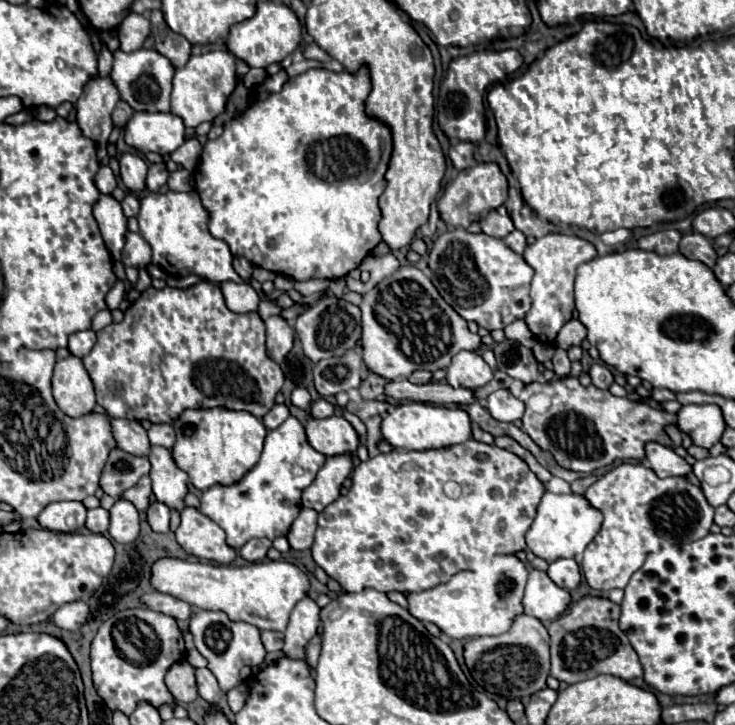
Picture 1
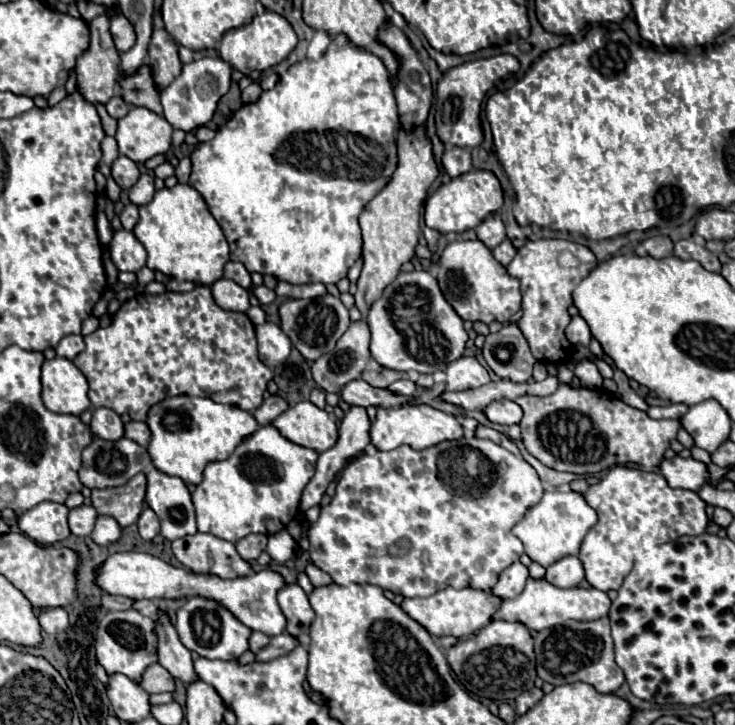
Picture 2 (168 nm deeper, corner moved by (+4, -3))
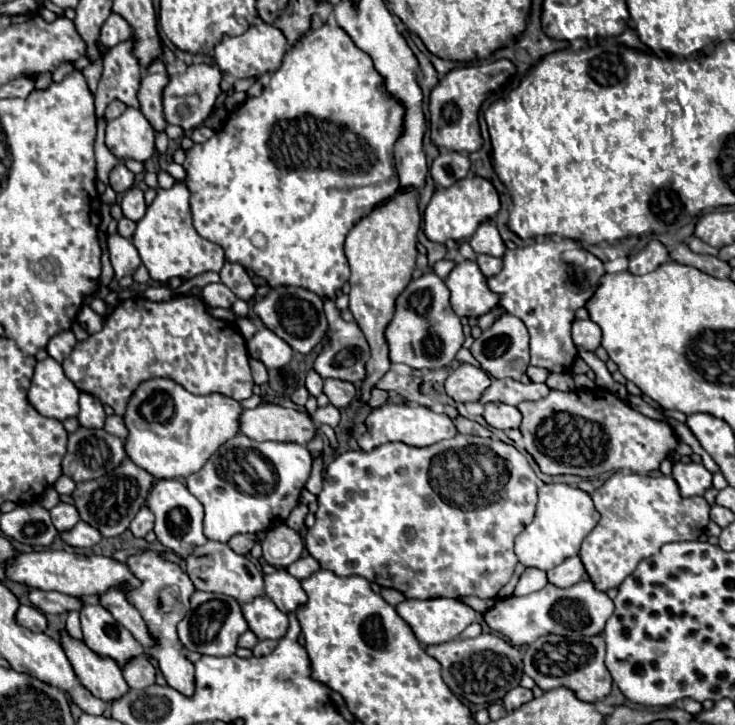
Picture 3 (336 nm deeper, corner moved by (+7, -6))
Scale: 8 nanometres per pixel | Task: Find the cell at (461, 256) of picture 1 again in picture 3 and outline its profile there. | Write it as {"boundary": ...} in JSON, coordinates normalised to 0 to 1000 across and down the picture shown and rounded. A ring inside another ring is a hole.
{"boundary":[[[646,360],[622,363],[605,393],[614,401],[614,423],[624,437],[654,437],[679,418],[679,407],[665,401],[663,385]]]}

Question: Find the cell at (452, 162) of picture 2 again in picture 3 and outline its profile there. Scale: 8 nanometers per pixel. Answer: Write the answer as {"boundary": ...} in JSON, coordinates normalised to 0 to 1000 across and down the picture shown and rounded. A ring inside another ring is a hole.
{"boundary":[[[603,208],[586,225],[586,244],[597,258],[614,258],[619,250],[635,244],[635,239],[638,239],[638,214],[633,211]]]}

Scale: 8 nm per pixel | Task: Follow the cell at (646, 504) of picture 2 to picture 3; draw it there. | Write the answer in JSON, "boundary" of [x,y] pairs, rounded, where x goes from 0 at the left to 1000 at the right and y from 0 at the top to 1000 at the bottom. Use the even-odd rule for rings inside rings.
{"boundary":[[[834,652],[807,683],[818,710],[812,727],[793,743],[793,779],[812,812],[842,810],[869,774],[905,749],[946,746],[965,721],[965,694],[956,686],[927,686],[916,658]]]}

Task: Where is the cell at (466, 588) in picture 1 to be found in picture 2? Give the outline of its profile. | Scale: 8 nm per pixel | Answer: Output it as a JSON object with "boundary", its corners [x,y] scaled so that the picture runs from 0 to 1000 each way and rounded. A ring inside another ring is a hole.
{"boundary":[[[607,811],[593,817],[582,825],[550,825],[547,841],[563,852],[569,861],[574,861],[588,877],[618,877],[618,880],[637,880],[648,872],[653,872],[661,861],[669,858],[672,844],[683,833],[683,825],[672,822],[669,817],[645,814],[645,811]]]}

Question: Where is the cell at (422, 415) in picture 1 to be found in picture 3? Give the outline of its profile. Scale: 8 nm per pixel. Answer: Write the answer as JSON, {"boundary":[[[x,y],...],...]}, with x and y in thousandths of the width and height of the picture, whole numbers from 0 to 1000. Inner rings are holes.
{"boundary":[[[524,556],[524,559],[507,564],[502,570],[502,575],[497,578],[497,586],[499,586],[499,597],[486,606],[486,611],[494,622],[505,622],[513,614],[521,614],[529,608],[546,608],[546,611],[554,611],[562,617],[581,617],[581,614],[589,614],[595,608],[614,606],[622,600],[619,583],[608,572],[597,572],[581,561],[554,559],[554,556],[546,556],[546,559]]]}

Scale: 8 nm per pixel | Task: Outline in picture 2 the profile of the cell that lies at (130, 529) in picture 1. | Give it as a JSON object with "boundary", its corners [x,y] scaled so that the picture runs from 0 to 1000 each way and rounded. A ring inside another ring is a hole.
{"boundary":[[[133,712],[128,734],[125,734],[125,745],[136,753],[147,753],[152,748],[161,748],[166,739],[166,726],[161,726],[161,720],[155,720],[155,714],[150,712]]]}

